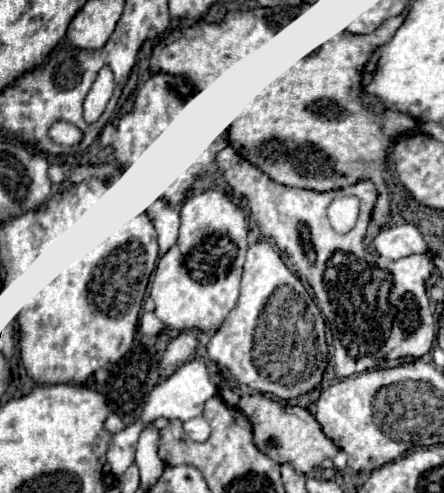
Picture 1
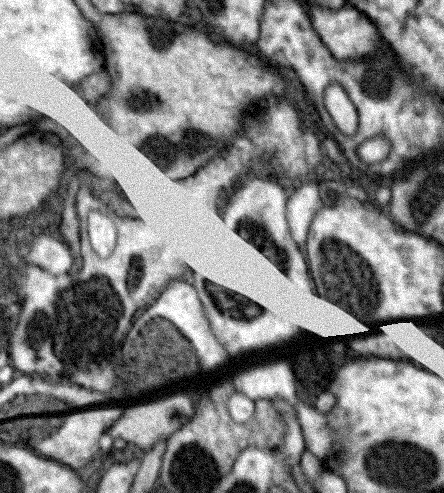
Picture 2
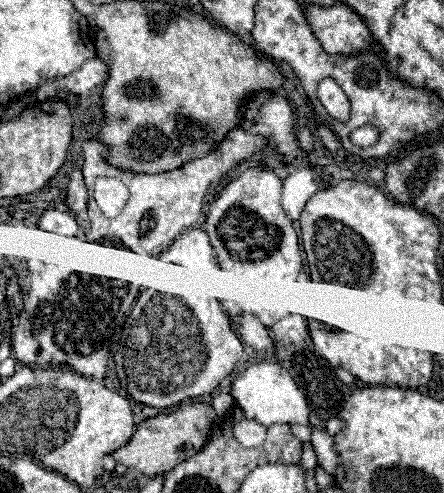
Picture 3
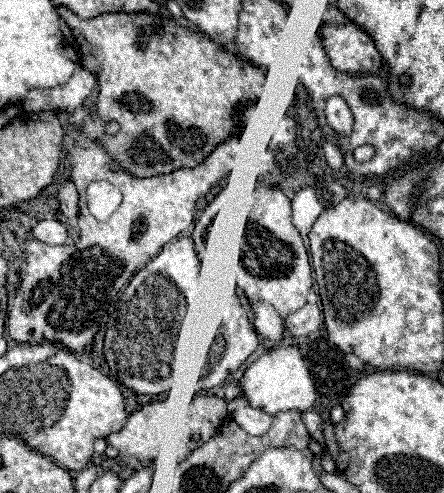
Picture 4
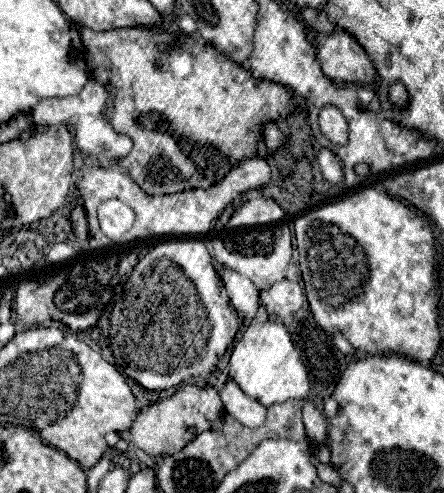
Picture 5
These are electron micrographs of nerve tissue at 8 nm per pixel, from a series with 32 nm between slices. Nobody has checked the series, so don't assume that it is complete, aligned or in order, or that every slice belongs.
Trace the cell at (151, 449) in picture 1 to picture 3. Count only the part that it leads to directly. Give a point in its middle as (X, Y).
(308, 458)

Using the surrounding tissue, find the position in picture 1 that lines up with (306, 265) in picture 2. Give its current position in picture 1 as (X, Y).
(158, 263)

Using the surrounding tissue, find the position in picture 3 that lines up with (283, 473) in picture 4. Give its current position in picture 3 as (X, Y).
(277, 486)

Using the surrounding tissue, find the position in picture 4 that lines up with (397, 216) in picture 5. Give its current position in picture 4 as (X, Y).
(404, 236)

